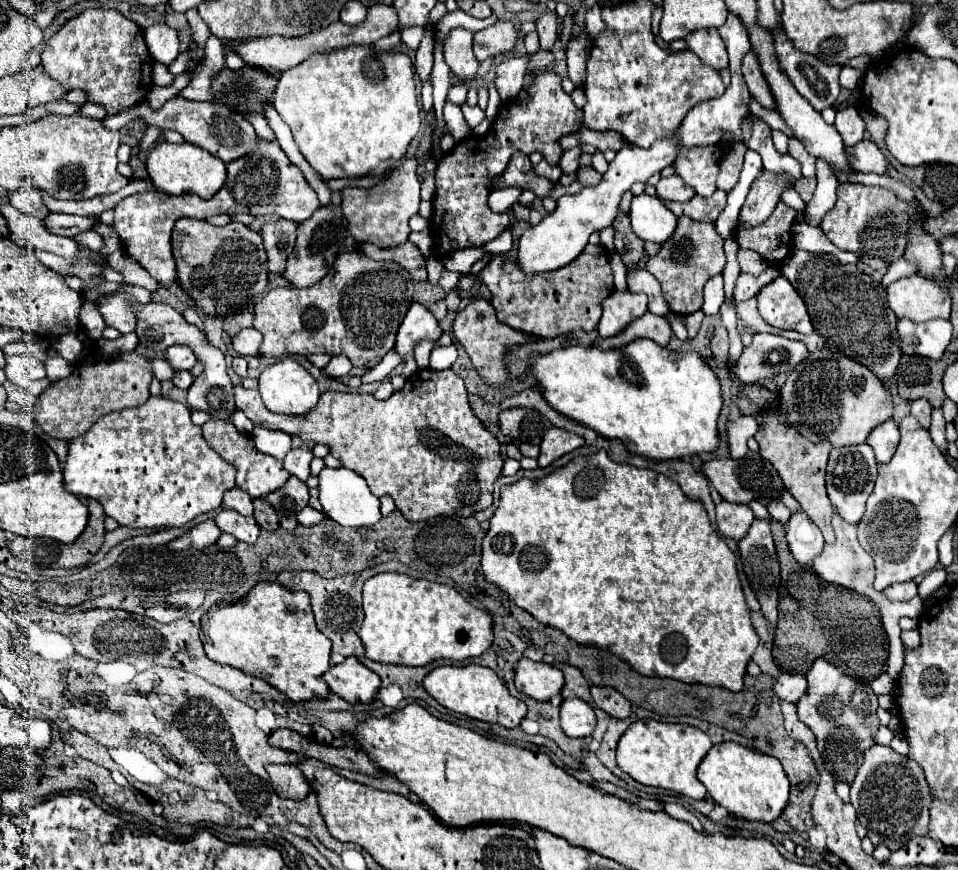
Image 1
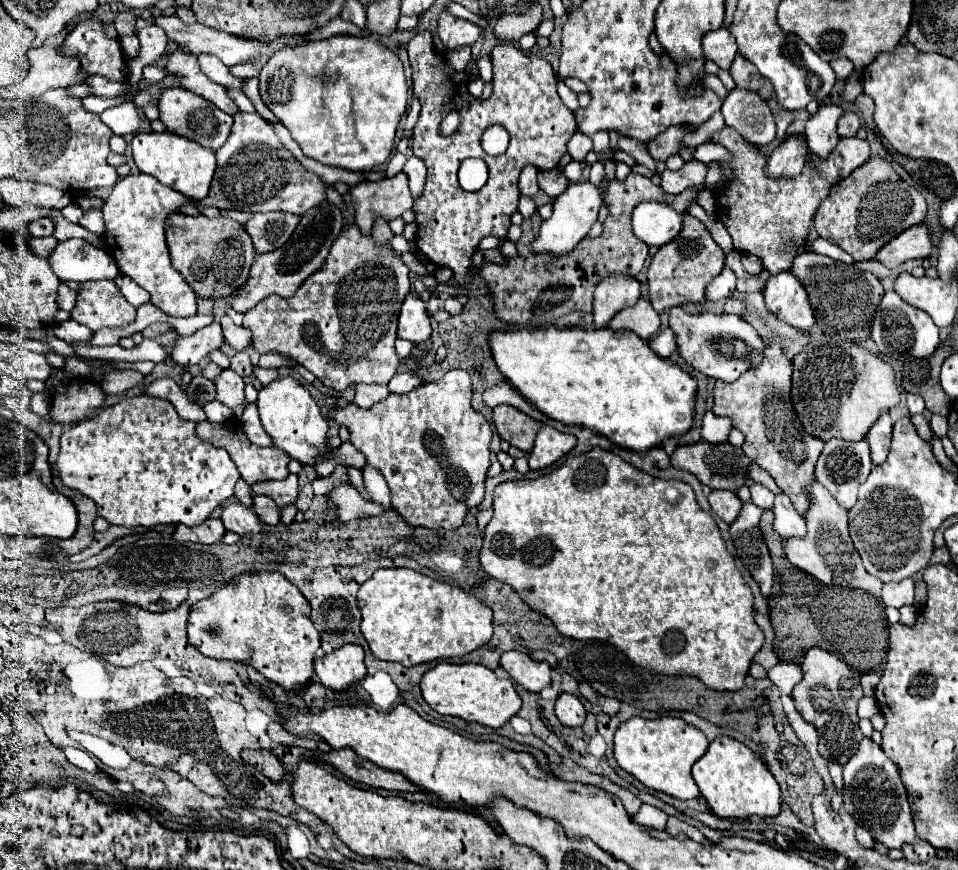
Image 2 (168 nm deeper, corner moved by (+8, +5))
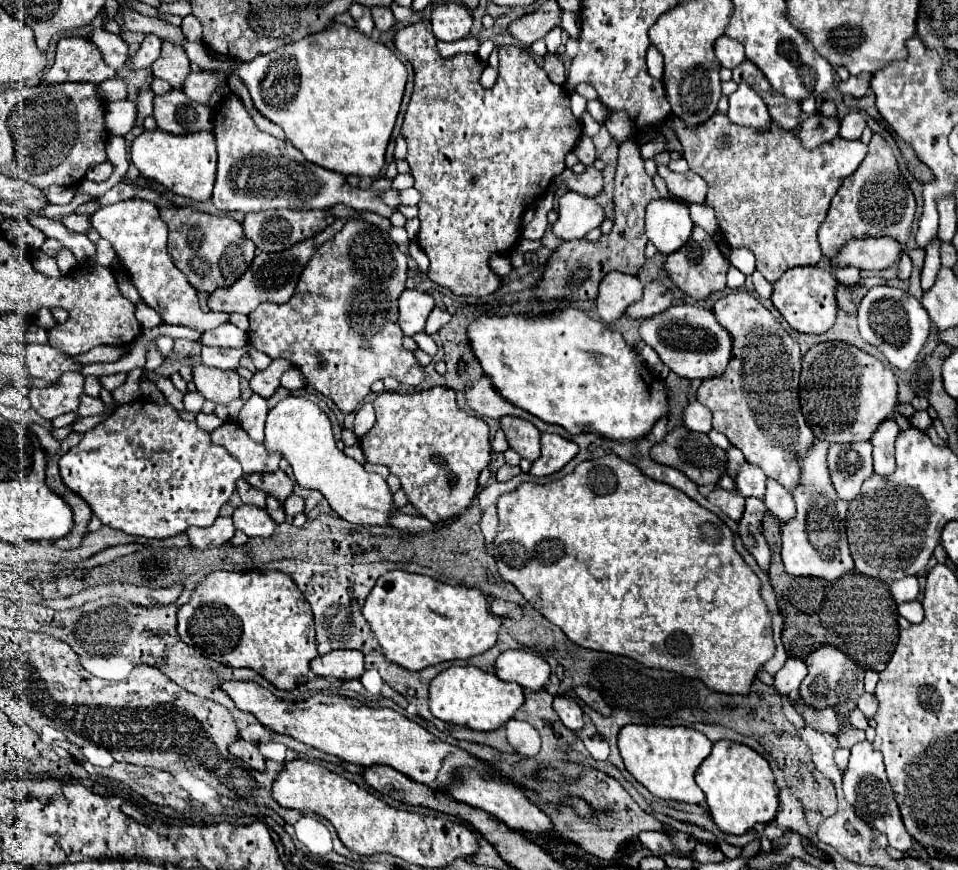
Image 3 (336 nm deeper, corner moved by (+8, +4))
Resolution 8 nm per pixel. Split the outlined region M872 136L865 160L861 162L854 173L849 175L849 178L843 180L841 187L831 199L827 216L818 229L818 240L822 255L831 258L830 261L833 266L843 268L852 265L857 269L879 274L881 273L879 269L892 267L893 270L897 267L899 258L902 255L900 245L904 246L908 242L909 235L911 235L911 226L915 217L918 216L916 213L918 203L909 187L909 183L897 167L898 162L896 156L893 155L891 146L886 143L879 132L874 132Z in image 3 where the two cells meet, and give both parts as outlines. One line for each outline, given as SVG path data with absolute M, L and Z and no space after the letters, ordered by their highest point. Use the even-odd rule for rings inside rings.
M874 132L868 144L867 156L854 173L845 178L827 211L825 220L818 229L822 255L836 257L850 240L889 237L901 246L906 245L911 235L911 226L917 217L913 191L899 167L891 146L879 132Z
M889 237L850 240L830 261L833 266L852 265L860 270L881 273L879 269L897 267L902 255L900 244Z

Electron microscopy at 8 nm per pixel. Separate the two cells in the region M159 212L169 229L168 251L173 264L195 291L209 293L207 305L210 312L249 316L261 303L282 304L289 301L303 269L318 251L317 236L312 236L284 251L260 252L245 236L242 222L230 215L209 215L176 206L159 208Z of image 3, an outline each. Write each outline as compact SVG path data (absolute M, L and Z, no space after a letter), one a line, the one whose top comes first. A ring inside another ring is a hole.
M189 207L159 208L159 212L169 229L168 251L173 264L195 291L210 294L216 289L232 287L249 269L257 250L245 236L242 222L230 215L209 215Z
M317 236L308 237L304 241L289 246L284 251L275 253L257 251L249 269L232 287L216 289L209 294L207 305L210 312L242 313L249 316L261 303L282 304L289 301L295 292L303 269L305 269L306 264L309 264L314 254L317 254L318 244L316 244L316 240Z

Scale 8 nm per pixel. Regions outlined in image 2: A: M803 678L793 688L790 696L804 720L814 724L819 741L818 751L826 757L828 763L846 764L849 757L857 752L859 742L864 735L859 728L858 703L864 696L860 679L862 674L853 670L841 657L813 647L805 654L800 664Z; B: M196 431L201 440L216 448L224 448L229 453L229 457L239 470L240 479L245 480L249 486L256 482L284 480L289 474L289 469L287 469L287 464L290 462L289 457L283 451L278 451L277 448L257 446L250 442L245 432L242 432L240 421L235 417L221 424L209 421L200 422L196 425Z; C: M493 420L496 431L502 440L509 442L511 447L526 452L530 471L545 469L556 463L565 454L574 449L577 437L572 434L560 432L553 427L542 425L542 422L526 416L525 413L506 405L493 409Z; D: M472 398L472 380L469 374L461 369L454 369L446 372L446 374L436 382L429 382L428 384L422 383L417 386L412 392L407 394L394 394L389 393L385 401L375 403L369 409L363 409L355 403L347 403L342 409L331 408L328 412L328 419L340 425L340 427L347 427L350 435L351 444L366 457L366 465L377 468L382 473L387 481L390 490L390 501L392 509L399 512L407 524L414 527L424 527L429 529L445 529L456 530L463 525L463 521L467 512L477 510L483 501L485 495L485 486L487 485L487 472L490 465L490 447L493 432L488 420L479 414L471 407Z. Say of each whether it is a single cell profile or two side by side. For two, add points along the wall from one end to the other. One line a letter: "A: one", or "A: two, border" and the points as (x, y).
A: one
B: one
C: two, border (542, 425), (536, 432), (532, 449), (527, 454)
D: one

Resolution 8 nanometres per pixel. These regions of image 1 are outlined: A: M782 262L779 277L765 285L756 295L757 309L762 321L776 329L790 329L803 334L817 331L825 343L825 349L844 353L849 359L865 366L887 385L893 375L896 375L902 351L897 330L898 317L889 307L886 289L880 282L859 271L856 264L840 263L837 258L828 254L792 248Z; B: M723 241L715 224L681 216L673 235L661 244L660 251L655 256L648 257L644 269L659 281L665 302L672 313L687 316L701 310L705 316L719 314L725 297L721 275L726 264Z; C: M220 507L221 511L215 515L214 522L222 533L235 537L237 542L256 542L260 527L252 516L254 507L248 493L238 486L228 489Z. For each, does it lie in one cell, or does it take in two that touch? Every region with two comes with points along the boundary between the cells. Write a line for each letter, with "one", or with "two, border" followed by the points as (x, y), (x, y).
A: two, border (780, 274), (787, 279), (803, 301), (814, 330)
B: two, border (720, 274), (715, 274), (704, 284), (702, 288), (703, 300), (701, 309)
C: two, border (221, 508), (236, 510), (243, 515), (251, 516)

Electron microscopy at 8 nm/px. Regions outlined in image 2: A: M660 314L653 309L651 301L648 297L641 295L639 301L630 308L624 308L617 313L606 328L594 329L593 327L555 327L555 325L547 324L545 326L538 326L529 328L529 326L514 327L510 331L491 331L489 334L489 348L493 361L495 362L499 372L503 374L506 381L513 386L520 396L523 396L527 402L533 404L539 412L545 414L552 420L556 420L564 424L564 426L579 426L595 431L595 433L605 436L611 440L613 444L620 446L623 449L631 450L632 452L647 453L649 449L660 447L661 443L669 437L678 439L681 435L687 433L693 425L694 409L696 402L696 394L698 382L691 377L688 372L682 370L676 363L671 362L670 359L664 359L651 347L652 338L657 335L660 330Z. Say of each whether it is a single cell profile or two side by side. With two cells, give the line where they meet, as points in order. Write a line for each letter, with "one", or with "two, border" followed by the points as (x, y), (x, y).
A: two, border (608, 327), (616, 330), (631, 331), (648, 341)

